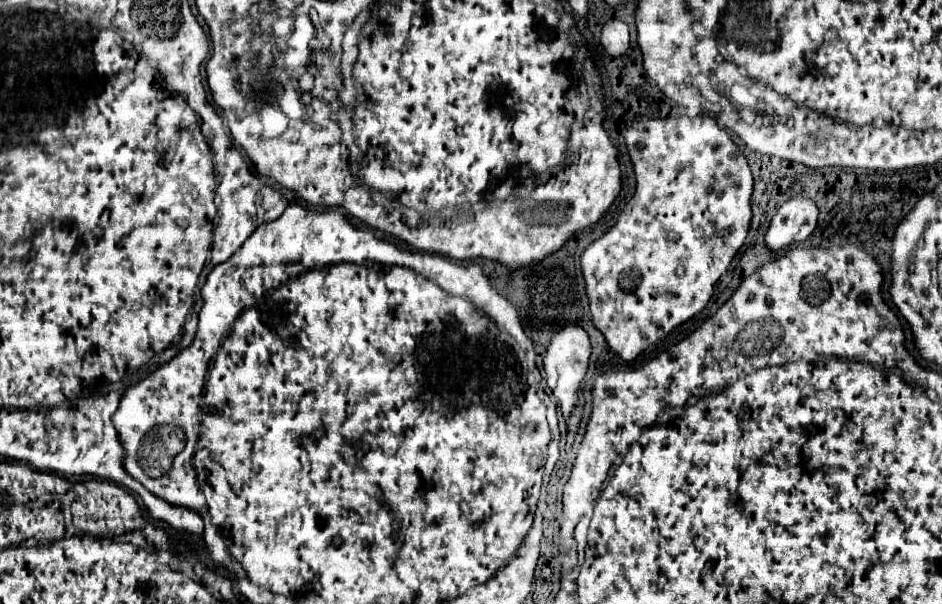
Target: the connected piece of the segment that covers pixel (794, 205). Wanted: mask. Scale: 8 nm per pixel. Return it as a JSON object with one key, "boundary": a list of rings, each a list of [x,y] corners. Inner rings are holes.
{"boundary":[[[791,199],[779,207],[765,235],[771,251],[781,251],[805,241],[817,223],[817,207],[811,199]]]}

